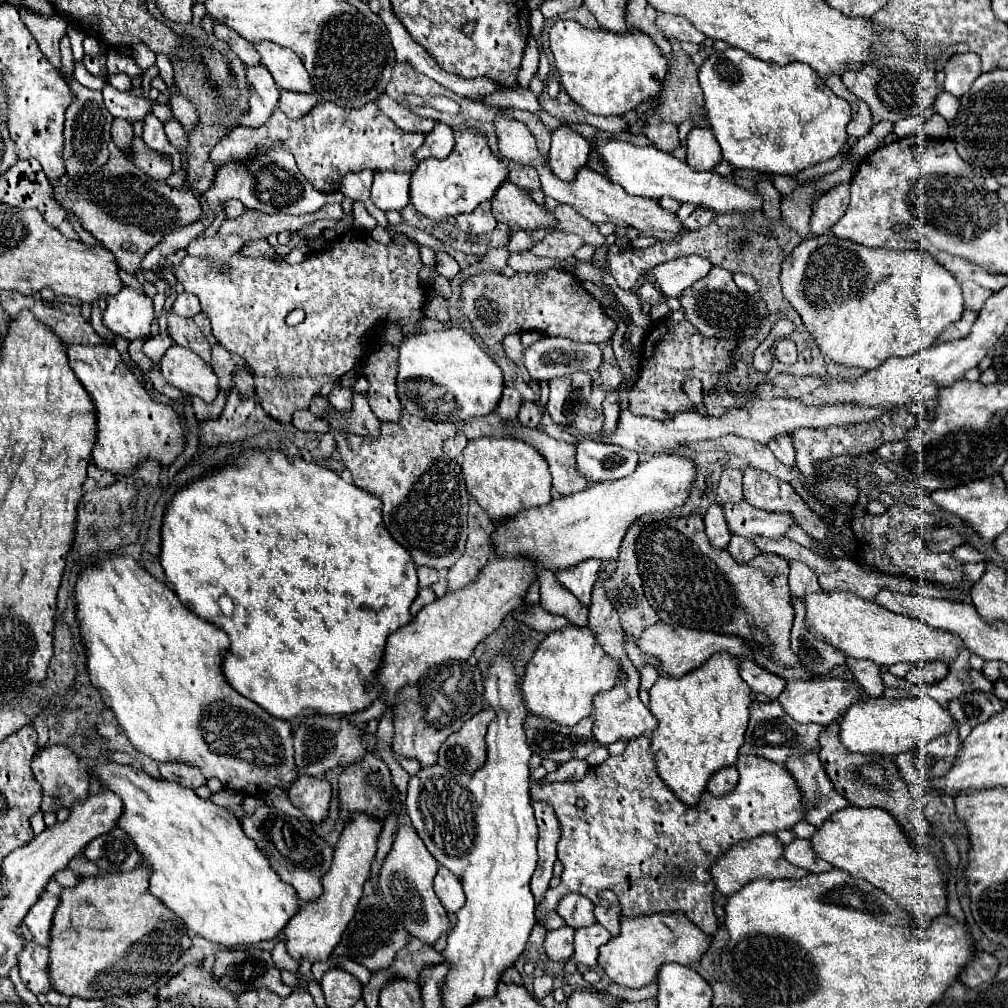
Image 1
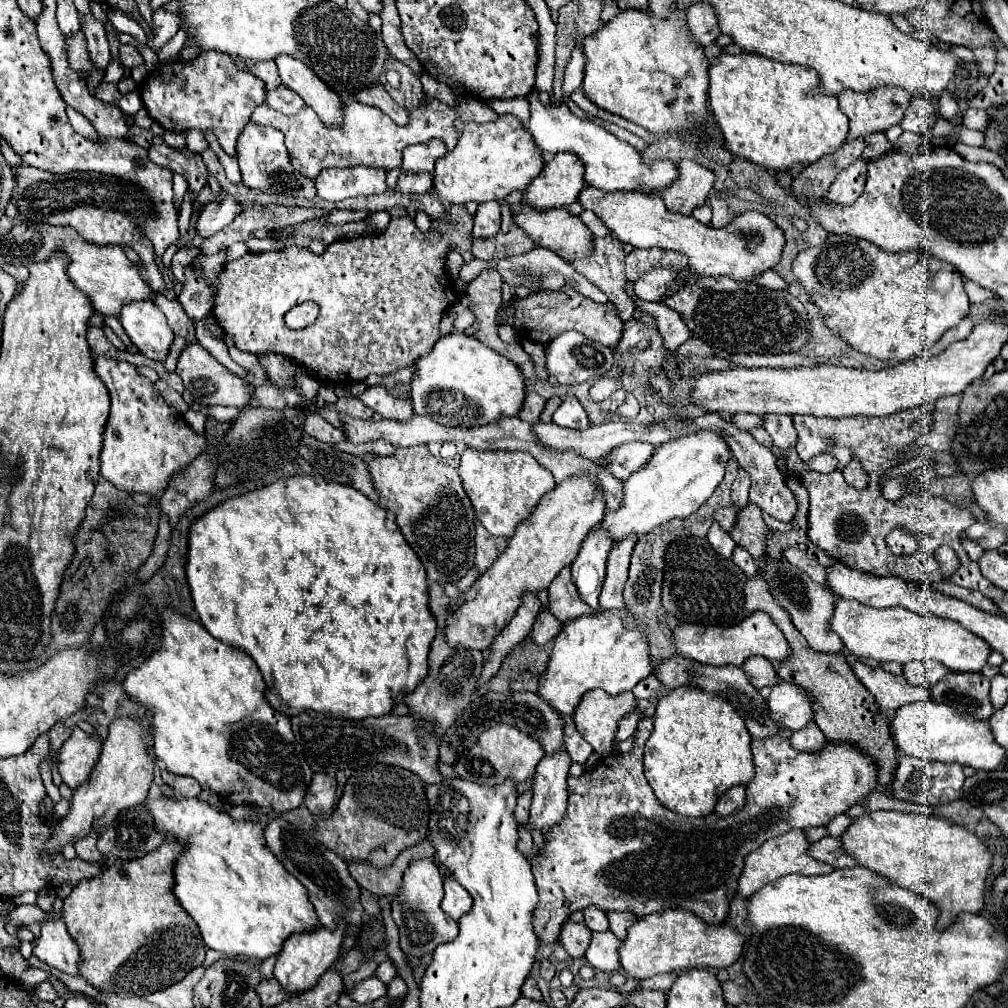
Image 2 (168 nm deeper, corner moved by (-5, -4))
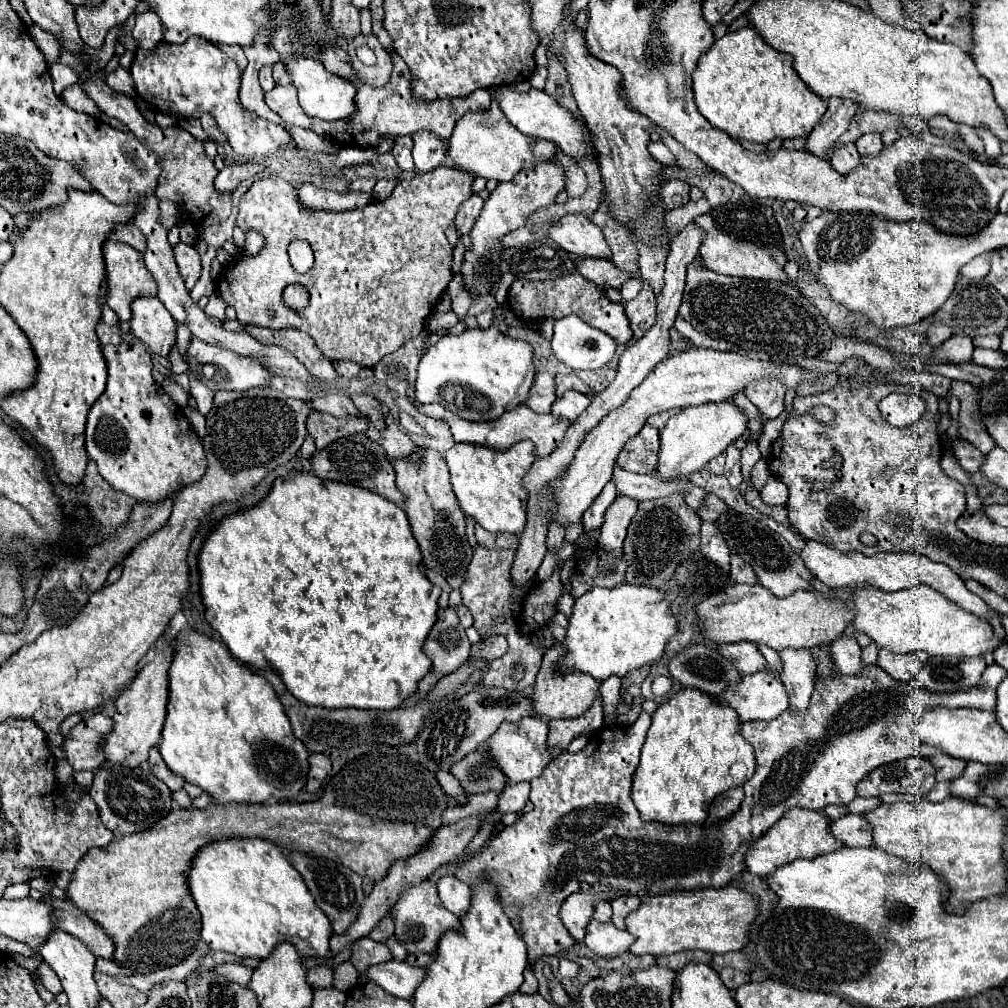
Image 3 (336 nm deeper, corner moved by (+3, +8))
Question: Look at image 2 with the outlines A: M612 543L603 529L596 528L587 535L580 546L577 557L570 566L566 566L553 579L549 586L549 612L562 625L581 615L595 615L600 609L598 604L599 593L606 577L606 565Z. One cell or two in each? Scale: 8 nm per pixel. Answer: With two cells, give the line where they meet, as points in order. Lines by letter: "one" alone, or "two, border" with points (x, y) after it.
A: two, border (570, 566), (570, 581), (575, 587), (579, 598), (585, 604), (597, 610)

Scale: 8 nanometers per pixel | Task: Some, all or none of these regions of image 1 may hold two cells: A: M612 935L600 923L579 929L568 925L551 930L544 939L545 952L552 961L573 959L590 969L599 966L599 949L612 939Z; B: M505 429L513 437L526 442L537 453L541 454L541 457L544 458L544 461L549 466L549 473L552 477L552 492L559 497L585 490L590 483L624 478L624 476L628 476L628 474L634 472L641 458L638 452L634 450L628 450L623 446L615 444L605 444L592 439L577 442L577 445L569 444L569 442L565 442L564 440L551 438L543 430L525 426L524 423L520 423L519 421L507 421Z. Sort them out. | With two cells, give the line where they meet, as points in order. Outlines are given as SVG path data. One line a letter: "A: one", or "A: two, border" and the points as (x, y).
A: two, border (576, 929), (573, 935), (573, 958)
B: two, border (577, 445), (576, 464), (579, 471), (590, 482)

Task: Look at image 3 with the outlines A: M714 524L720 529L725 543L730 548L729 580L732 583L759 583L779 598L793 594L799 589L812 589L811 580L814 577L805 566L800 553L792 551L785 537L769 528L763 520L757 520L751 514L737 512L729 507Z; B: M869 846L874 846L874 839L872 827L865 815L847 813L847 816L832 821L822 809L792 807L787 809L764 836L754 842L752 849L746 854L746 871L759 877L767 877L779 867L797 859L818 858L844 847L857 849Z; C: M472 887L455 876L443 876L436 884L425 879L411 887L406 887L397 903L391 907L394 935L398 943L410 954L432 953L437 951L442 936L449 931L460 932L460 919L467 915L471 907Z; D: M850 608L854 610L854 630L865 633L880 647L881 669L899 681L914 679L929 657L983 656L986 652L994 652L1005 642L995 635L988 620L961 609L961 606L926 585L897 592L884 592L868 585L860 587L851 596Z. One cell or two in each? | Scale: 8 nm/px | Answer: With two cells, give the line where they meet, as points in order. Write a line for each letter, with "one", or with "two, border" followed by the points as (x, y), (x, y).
A: two, border (731, 554), (735, 552), (750, 566), (758, 582)
B: two, border (832, 821), (829, 831), (844, 846)
C: two, border (436, 884), (435, 888), (440, 901), (459, 919)
D: two, border (880, 648), (884, 647), (895, 653), (921, 650), (929, 656)

